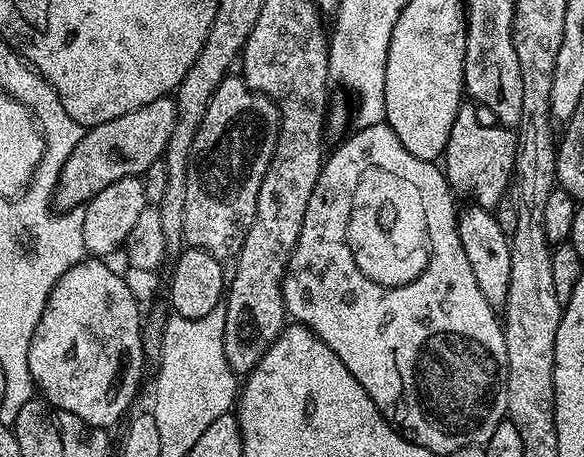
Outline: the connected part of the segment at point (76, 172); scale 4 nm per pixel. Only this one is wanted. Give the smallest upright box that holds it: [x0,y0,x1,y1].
[56,96,176,210]

